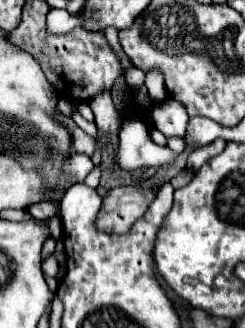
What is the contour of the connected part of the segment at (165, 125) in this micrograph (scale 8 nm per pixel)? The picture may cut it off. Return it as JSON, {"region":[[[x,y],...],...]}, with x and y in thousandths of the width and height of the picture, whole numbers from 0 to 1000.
{"region":[[[706,302],[633,317],[616,332],[616,363],[633,393],[649,393],[673,418],[747,418],[771,369],[755,332],[739,332]]]}

